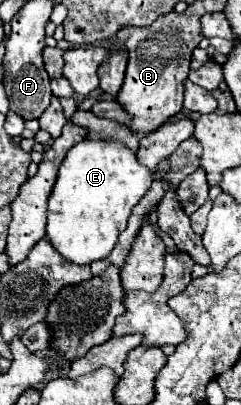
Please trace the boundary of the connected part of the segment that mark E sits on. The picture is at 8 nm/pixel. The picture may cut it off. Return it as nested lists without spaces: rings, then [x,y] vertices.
[[[82,140],[66,154],[54,190],[48,198],[46,240],[52,248],[74,264],[104,260],[126,228],[132,208],[142,200],[152,184],[152,174],[140,166],[134,152],[120,142]]]

